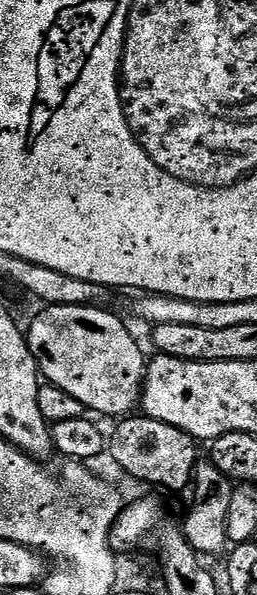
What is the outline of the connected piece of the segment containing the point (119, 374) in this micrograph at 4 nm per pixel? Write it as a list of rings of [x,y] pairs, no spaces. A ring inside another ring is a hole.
[[[50,304],[41,307],[41,312],[32,320],[32,325],[26,328],[28,345],[34,354],[36,364],[40,367],[40,375],[47,383],[58,386],[70,394],[70,398],[78,398],[89,413],[101,412],[104,416],[124,418],[137,411],[142,400],[145,373],[149,361],[144,360],[144,352],[138,341],[132,337],[132,332],[112,312],[100,308],[104,306],[58,306]]]

